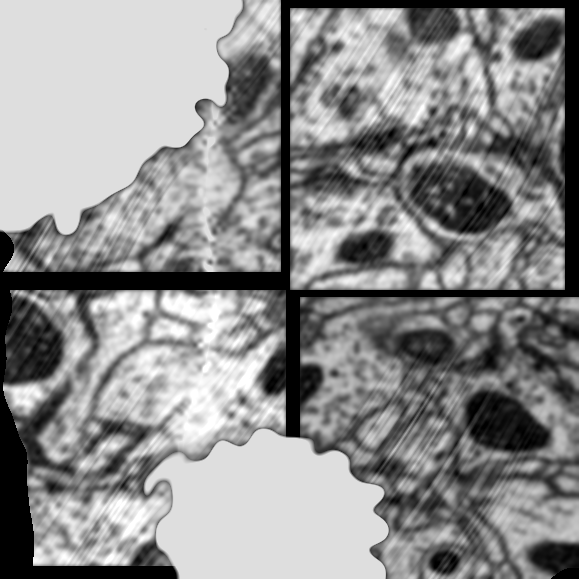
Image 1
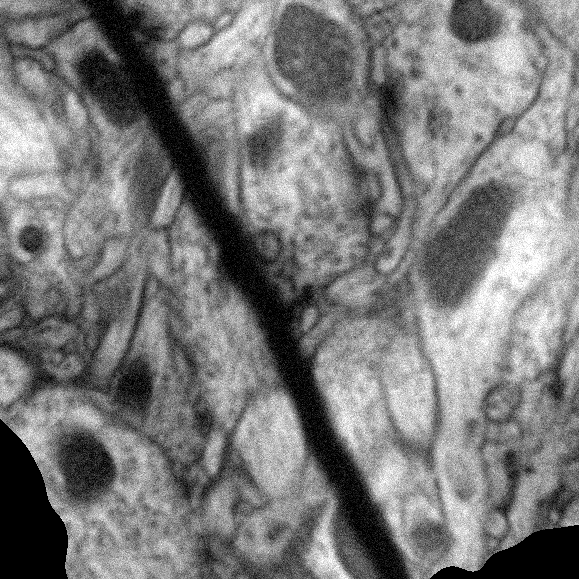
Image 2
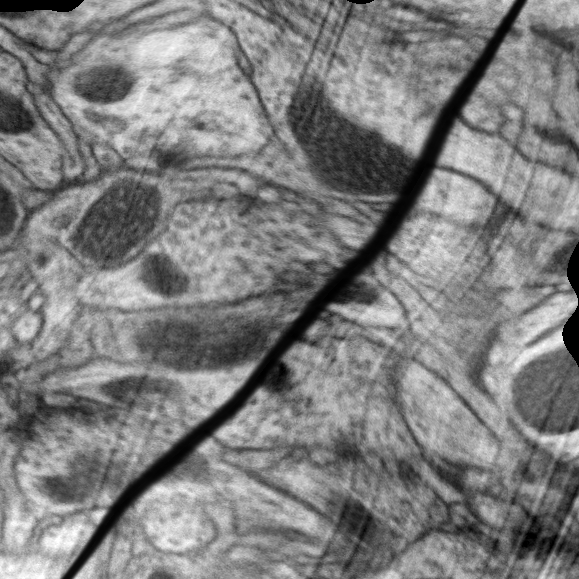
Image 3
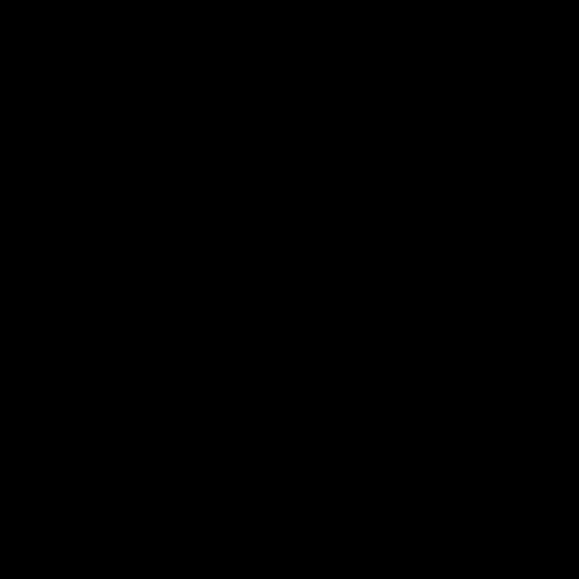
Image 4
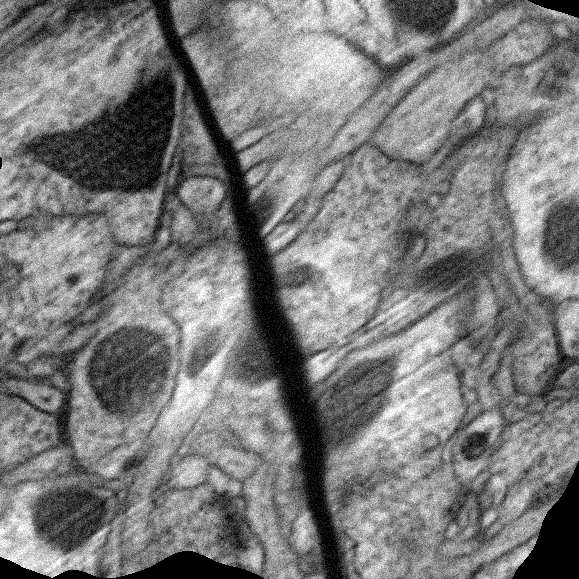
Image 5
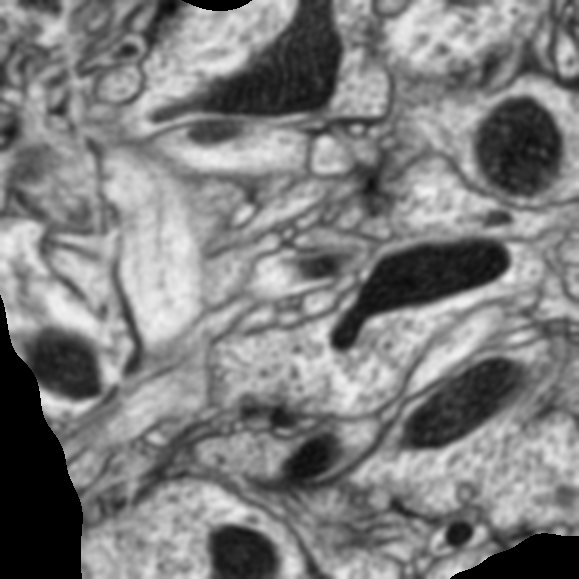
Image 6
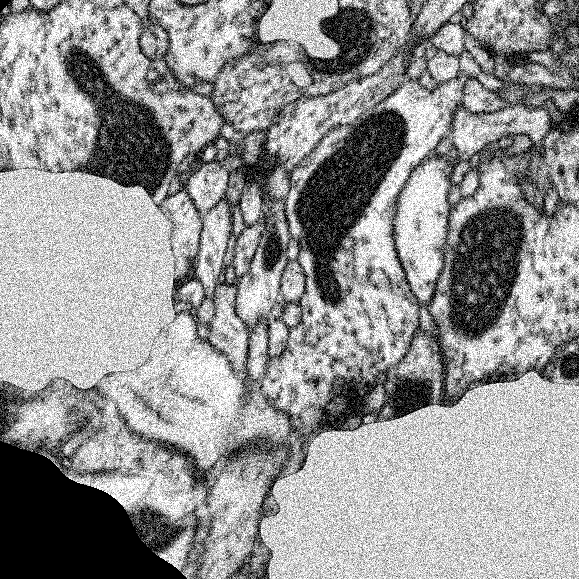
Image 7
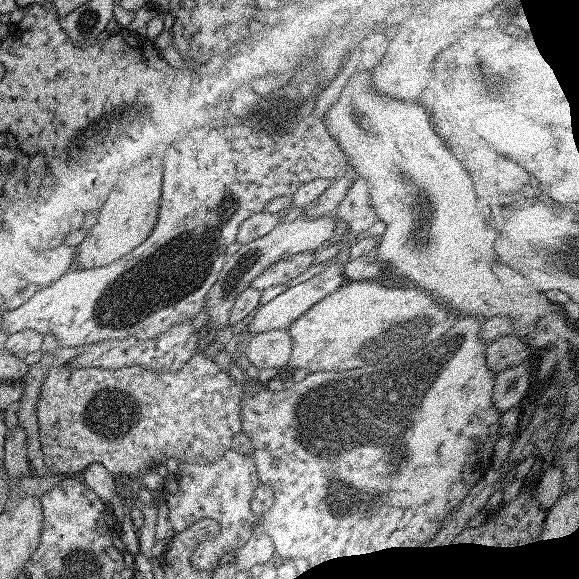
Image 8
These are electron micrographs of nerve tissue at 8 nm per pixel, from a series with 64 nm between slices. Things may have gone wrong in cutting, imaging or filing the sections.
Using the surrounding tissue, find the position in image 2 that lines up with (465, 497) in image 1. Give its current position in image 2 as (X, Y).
(80, 184)

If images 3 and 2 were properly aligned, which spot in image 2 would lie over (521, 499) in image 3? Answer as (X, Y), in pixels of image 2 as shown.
(245, 533)

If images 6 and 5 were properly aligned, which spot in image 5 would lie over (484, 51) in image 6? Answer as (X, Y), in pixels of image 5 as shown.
(60, 318)

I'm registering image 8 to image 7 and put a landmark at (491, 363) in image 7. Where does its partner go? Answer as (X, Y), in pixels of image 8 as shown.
(153, 67)

